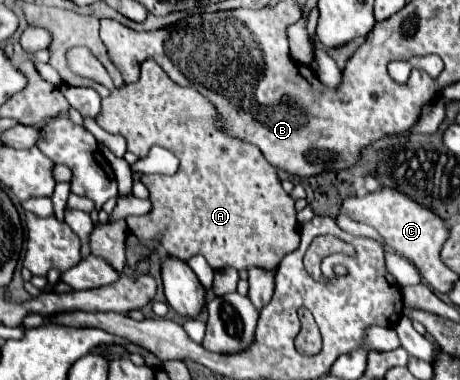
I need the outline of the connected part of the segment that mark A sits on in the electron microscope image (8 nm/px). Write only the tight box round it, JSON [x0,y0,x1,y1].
[91,60,300,270]

